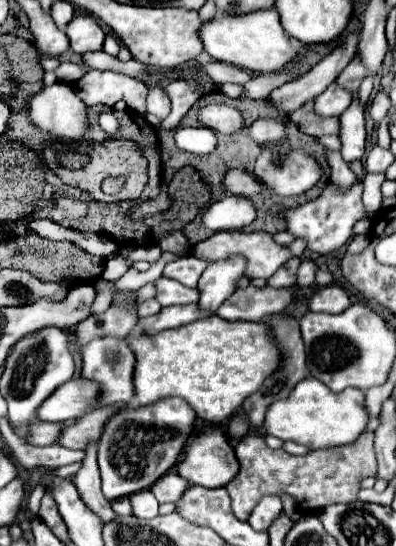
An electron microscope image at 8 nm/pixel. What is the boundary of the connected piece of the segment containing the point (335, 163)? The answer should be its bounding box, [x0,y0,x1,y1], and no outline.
[324,149,356,187]

